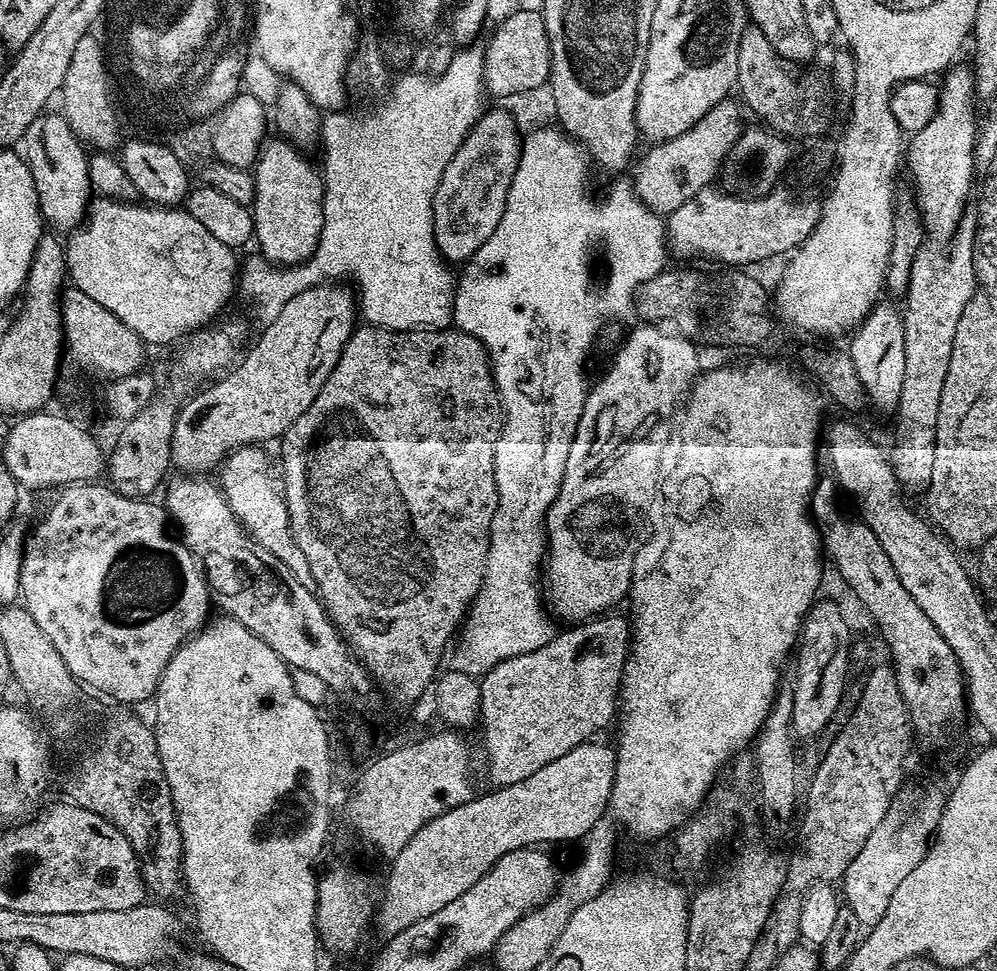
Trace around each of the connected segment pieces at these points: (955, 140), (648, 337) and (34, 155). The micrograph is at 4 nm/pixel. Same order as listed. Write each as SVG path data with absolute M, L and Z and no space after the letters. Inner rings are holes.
M949 67L939 81L936 94L936 109L930 122L922 126L922 130L911 133L906 144L906 168L912 175L912 188L916 191L914 201L923 219L923 230L929 237L947 242L956 233L960 218L965 213L964 202L967 200L968 191L972 188L972 151L978 148L978 116L972 113L972 100L974 101L975 86L972 78L971 67Z
M641 323L639 327L621 342L612 365L604 372L604 377L593 388L591 385L587 389L577 428L580 432L596 432L596 442L595 448L584 449L584 452L608 452L608 448L612 448L612 444L616 444L616 440L620 440L624 432L632 432L632 428L636 428L640 420L644 420L650 412L664 408L668 400L677 396L684 385L688 384L692 369L702 364L701 358L696 357L698 348L693 341L685 340L683 336L654 324ZM600 432L604 432L604 440L608 440L608 444L600 444Z
M45 110L26 126L26 134L22 134L18 148L30 170L30 178L34 178L41 217L47 223L49 220L53 229L71 230L83 221L94 196L88 173L89 155L74 130L70 130L63 114L52 111Z

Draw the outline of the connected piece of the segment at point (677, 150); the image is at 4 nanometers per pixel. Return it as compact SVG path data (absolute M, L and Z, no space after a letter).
M735 99L722 100L714 105L698 122L694 122L694 126L690 126L690 130L686 130L686 134L678 134L678 138L670 138L669 140L653 143L649 147L652 149L637 162L636 169L633 170L632 176L630 175L630 183L636 192L636 197L651 212L656 213L661 218L667 217L669 212L678 210L678 206L682 206L682 202L695 200L696 195L702 189L709 187L713 183L712 178L715 174L717 177L722 163L727 159L728 152L737 137L740 136L742 131L740 112L742 113L741 105Z

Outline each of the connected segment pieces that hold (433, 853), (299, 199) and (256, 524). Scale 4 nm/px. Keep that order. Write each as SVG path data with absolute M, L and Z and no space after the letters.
M584 741L522 782L474 796L466 803L443 812L418 830L398 855L392 858L382 902L380 904L379 901L374 916L374 924L378 926L381 937L387 940L397 936L414 923L438 913L476 885L478 879L493 868L498 858L512 849L535 847L542 842L574 842L581 839L607 813L612 798L616 752L609 743L606 745L598 741Z
M283 138L275 139L269 139L256 158L256 197L250 211L254 240L260 243L264 259L287 266L310 259L318 246L324 217L324 178L301 149Z
M245 446L229 452L218 468L220 471L218 487L223 493L224 501L236 515L236 521L248 533L248 538L262 550L274 554L274 558L278 558L278 562L282 562L282 566L286 566L290 574L294 574L294 578L302 582L302 586L312 588L310 565L307 564L302 550L298 550L292 532L288 528L288 511L284 493L278 487L278 480L274 472L274 477L272 477L272 472L268 469L267 454L260 448L263 447Z

